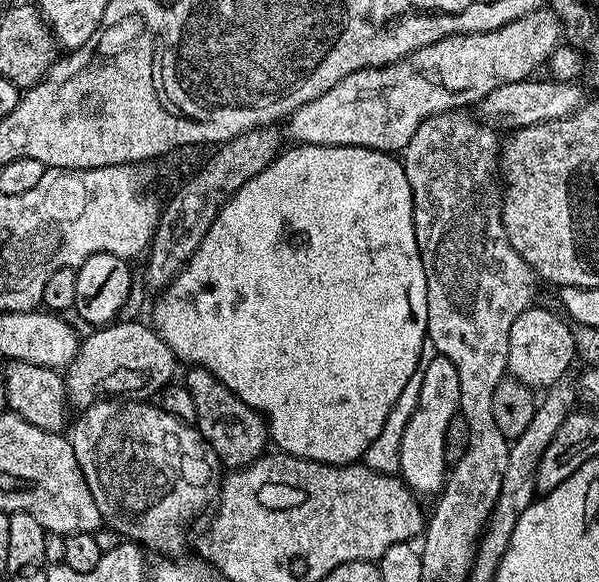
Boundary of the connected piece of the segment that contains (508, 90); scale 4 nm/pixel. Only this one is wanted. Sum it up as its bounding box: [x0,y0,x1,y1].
[475,77,583,133]

